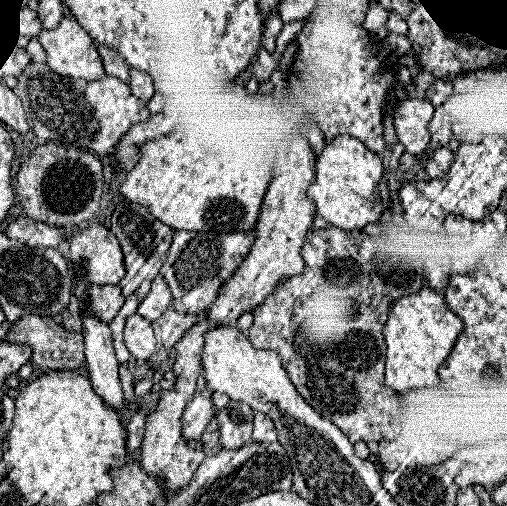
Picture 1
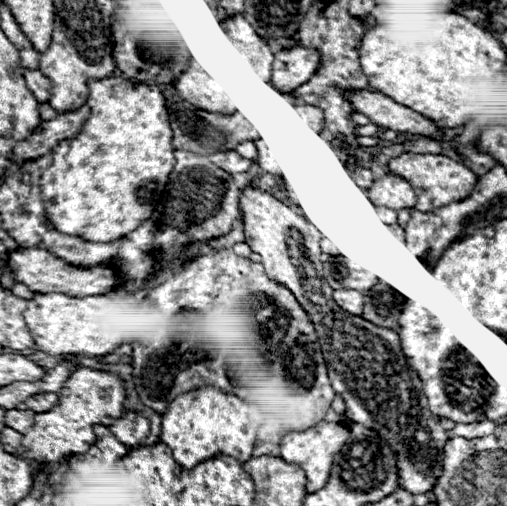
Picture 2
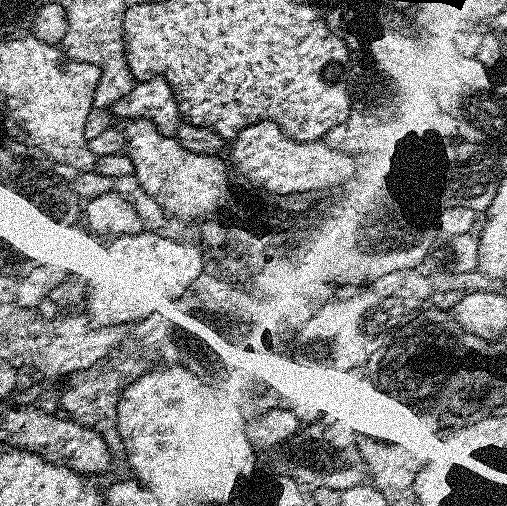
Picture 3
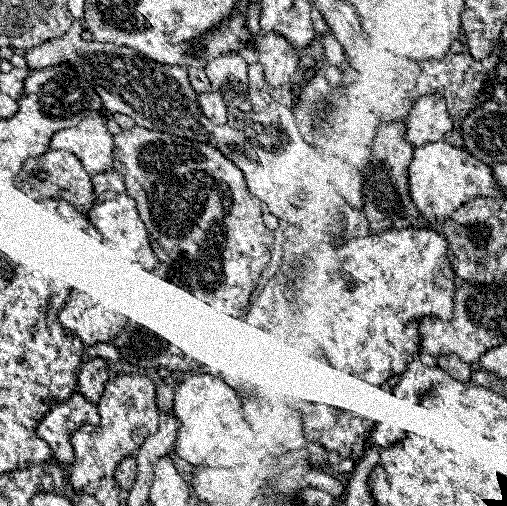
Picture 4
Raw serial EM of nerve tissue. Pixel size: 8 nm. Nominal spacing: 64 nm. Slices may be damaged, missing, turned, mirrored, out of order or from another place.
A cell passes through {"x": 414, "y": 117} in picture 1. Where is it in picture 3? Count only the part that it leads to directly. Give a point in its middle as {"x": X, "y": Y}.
{"x": 111, "y": 216}

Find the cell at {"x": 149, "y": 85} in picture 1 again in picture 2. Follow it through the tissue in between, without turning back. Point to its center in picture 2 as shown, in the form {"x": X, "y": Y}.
{"x": 42, "y": 88}

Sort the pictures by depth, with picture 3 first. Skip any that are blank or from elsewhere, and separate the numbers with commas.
3, 4, 2, 1

